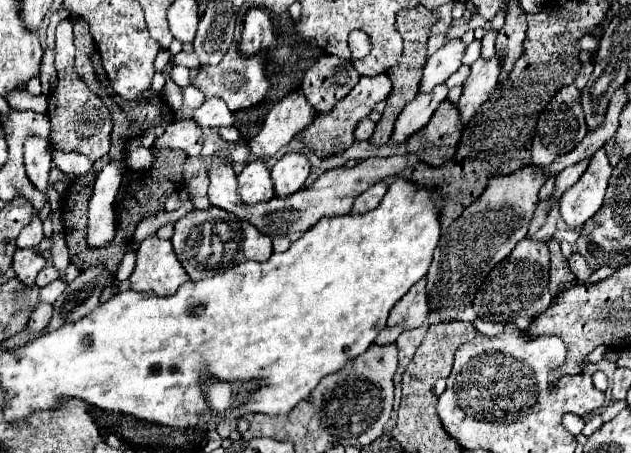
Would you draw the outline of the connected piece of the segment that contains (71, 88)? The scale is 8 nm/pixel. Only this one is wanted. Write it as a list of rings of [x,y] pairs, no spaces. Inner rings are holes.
[[[65,19],[57,25],[57,77],[59,83],[55,91],[49,95],[49,121],[51,121],[51,135],[49,141],[55,149],[65,151],[65,153],[80,153],[89,157],[91,161],[99,161],[109,153],[111,147],[111,113],[103,105],[103,101],[89,91],[89,87],[83,83],[83,79],[75,73],[73,69],[73,55],[75,55],[75,45],[73,45],[73,29],[71,21]]]

